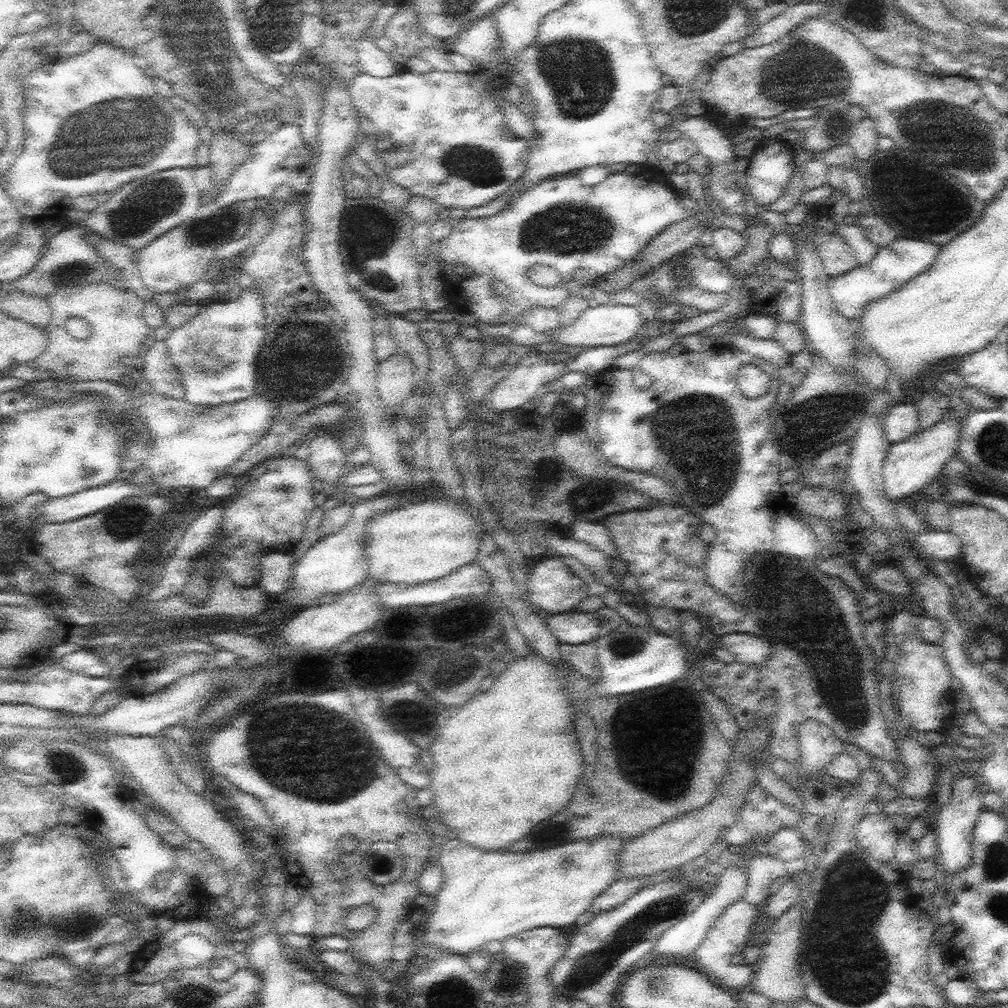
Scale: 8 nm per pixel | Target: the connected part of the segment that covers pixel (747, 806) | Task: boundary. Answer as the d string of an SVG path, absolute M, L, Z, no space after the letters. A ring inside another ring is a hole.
M756 783L747 794L747 800L745 800L736 822L730 827L728 834L725 836L724 843L734 849L751 844L759 846L761 842L770 840L773 834L776 834L786 827L798 827L805 841L812 843L814 838L818 836L818 822L820 822L821 817L822 816L796 812L793 807L784 804L782 800L776 798L773 794L770 794L765 788L762 788L762 786Z

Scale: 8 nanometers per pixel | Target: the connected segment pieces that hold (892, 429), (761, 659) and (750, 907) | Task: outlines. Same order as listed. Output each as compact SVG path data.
M894 403L893 406L886 412L884 427L886 437L892 444L898 444L904 440L908 440L913 436L918 429L918 409L915 404Z
M736 632L720 636L720 642L735 656L735 661L748 666L763 666L772 651L772 644L763 636Z
M740 899L736 903L730 905L724 915L714 923L706 939L702 945L690 955L680 961L676 961L678 966L686 966L686 968L694 968L699 970L718 983L724 985L724 988L738 995L742 990L750 989L755 973L755 966L733 964L730 959L737 954L744 954L747 946L746 943L751 939L751 933L754 932L754 924L760 922L760 918L764 918L762 910L754 904L749 904L745 899Z

